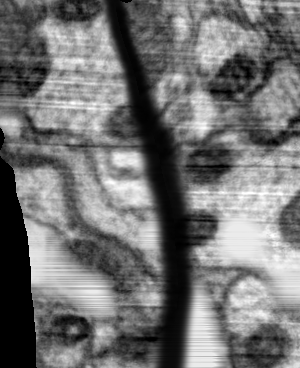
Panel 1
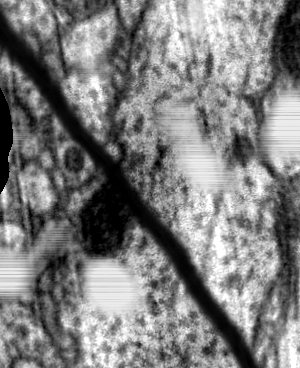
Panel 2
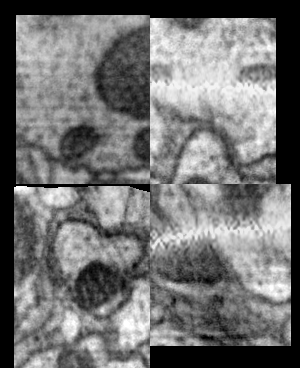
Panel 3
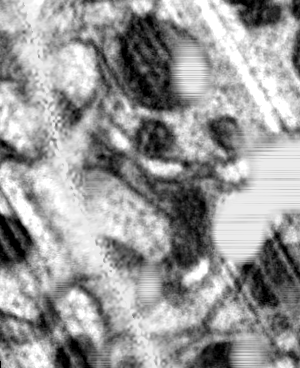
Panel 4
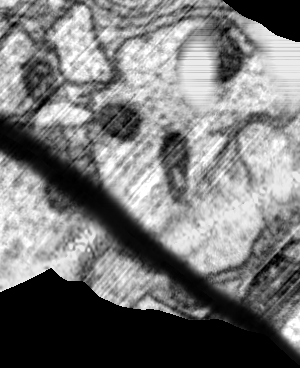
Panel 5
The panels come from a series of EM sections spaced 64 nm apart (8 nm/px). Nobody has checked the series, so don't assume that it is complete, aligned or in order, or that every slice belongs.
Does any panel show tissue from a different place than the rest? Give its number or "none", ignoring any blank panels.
2

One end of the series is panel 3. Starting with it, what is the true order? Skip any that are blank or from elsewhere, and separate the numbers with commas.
3, 4, 1, 5

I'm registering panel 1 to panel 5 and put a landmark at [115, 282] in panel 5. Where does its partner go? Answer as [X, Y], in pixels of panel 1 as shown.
[36, 193]

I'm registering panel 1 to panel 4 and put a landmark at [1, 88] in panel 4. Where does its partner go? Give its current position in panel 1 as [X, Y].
[289, 65]

